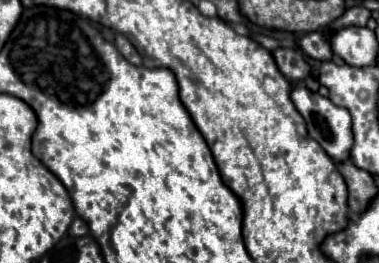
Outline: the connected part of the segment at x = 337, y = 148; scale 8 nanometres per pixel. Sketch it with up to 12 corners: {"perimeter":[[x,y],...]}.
{"perimeter":[[292,82],[308,134],[342,162],[352,148],[346,108]]}

